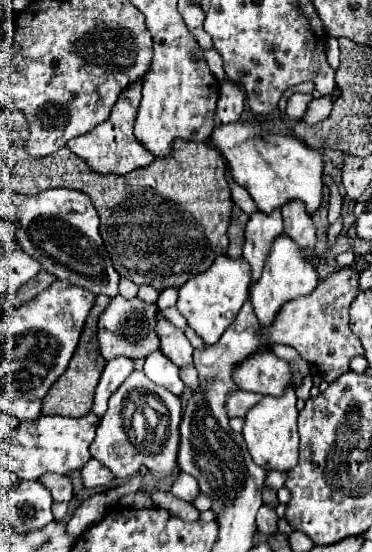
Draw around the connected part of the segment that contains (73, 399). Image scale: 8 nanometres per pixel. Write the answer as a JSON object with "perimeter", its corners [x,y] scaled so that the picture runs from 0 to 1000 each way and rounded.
{"perimeter":[[[263,536],[220,598],[210,630],[199,638],[199,652],[188,652],[188,667],[177,670],[177,681],[167,681],[167,688],[156,688],[156,696],[145,696],[145,703],[134,703],[134,710],[118,717],[113,725],[113,750],[118,754],[183,754],[183,757],[215,757],[226,750],[242,746],[242,732],[253,725],[253,703],[269,688],[269,678],[285,663],[285,652],[274,649],[274,641],[263,638],[263,620],[258,620],[258,580],[269,572],[269,565],[285,558],[285,547],[296,540],[290,536]]]}

